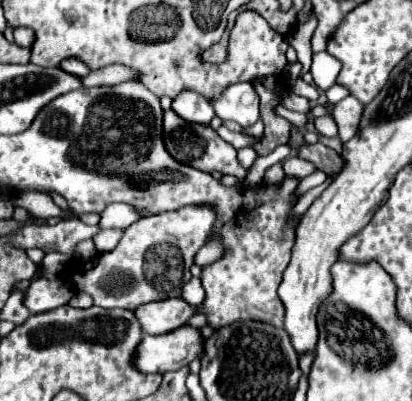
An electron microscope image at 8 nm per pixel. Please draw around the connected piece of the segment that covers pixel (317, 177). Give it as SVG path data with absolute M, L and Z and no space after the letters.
M317 169L311 175L303 178L300 181L300 183L294 193L295 198L298 200L309 189L322 184L327 179L327 177L328 176L325 172Z

